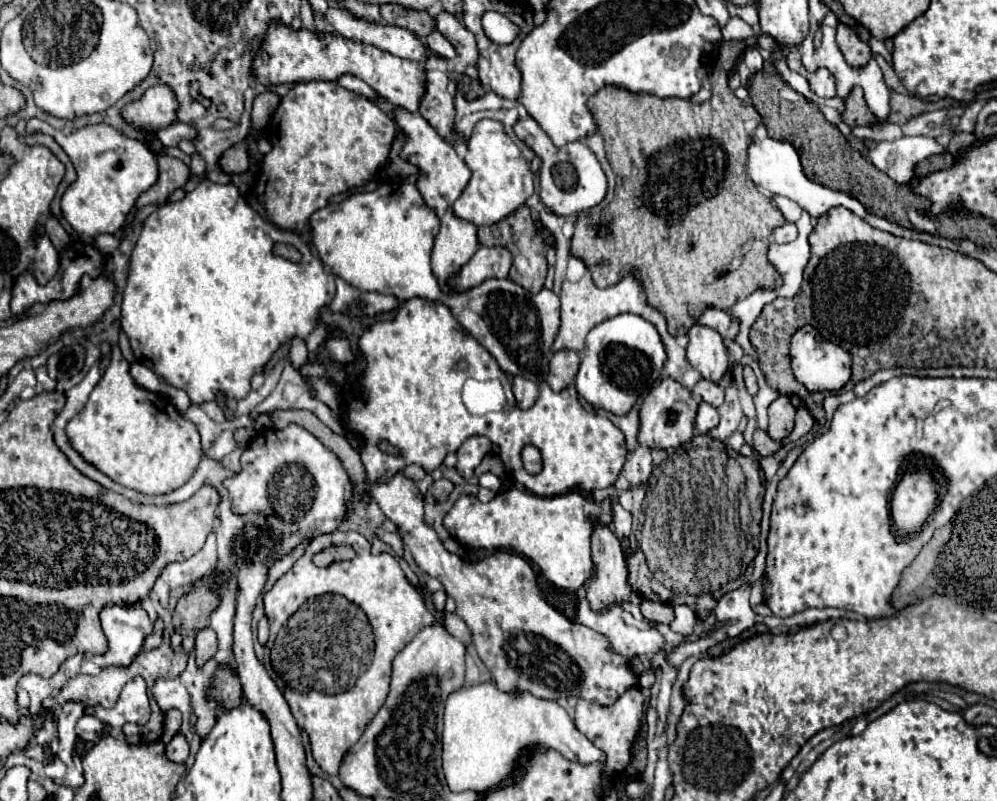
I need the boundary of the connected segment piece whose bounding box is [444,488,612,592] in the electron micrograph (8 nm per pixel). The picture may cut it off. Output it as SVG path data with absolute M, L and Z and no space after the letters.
M508 488L496 494L488 504L480 502L476 496L464 494L444 516L444 528L450 536L458 538L462 546L488 550L488 552L516 552L534 564L546 576L550 584L560 590L576 592L584 586L588 576L592 576L592 556L590 556L590 534L592 520L602 524L612 522L612 506L608 500L594 502L582 492L566 492L552 498L536 496L522 488Z

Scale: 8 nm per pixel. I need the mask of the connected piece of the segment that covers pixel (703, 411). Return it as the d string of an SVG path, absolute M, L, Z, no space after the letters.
M700 402L698 416L696 416L696 432L708 434L718 424L718 410L706 402Z

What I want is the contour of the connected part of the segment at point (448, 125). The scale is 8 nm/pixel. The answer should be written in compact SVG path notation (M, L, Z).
M428 70L426 96L420 102L420 114L436 128L436 132L452 146L458 146L464 138L454 128L454 96L448 92L448 74L440 70Z

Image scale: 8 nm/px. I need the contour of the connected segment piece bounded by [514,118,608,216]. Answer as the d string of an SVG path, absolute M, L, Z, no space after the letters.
M520 118L518 124L514 126L516 134L520 140L526 142L530 150L536 152L542 160L540 168L540 200L558 216L580 216L586 210L598 206L604 196L606 196L606 174L594 156L594 152L582 144L582 142L570 142L562 148L554 146L552 140L546 136L546 132L538 126L536 120L532 118Z

